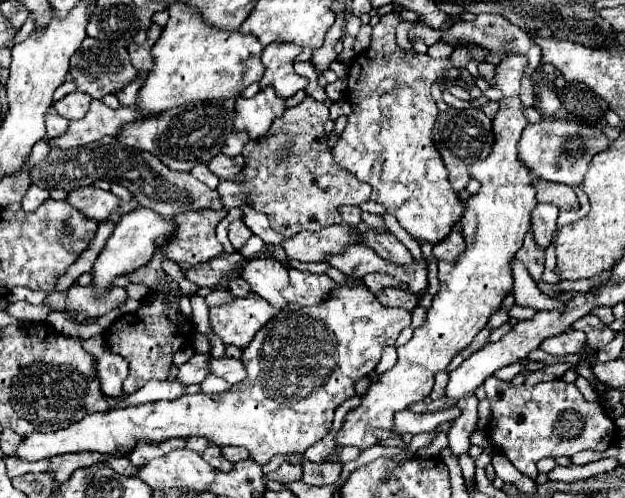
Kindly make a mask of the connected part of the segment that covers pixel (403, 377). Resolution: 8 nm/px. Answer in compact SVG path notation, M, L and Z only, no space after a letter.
M509 55L497 65L495 87L501 89L503 99L499 101L499 111L493 119L495 145L487 159L471 165L471 177L481 183L481 189L463 203L465 211L459 221L467 249L455 257L455 261L439 261L441 289L433 297L433 307L427 311L425 325L413 331L409 343L397 347L397 363L389 371L377 375L377 383L373 381L367 393L361 395L361 405L347 413L343 429L335 435L337 447L353 445L361 451L369 449L381 441L375 435L375 429L395 435L393 415L431 393L435 373L443 371L451 359L473 341L487 325L491 313L501 307L503 299L513 289L511 261L531 227L531 211L537 205L535 189L531 185L535 177L531 177L531 171L517 159L517 143L521 131L527 127L523 115L525 107L519 101L525 65L527 59L523 55Z

